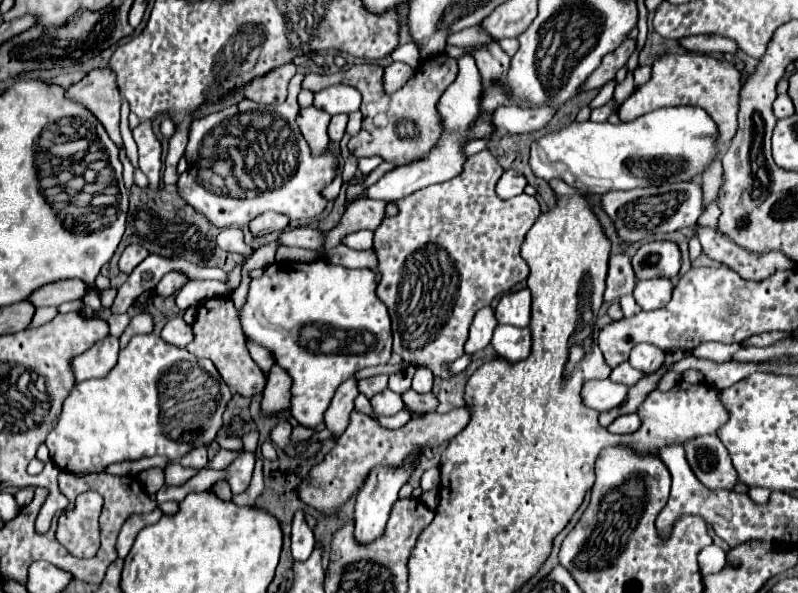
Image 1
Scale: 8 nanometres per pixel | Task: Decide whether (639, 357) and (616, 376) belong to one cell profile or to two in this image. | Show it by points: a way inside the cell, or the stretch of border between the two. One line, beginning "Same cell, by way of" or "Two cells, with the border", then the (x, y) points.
Two cells, with the border (628, 361), (636, 370), (648, 374)

